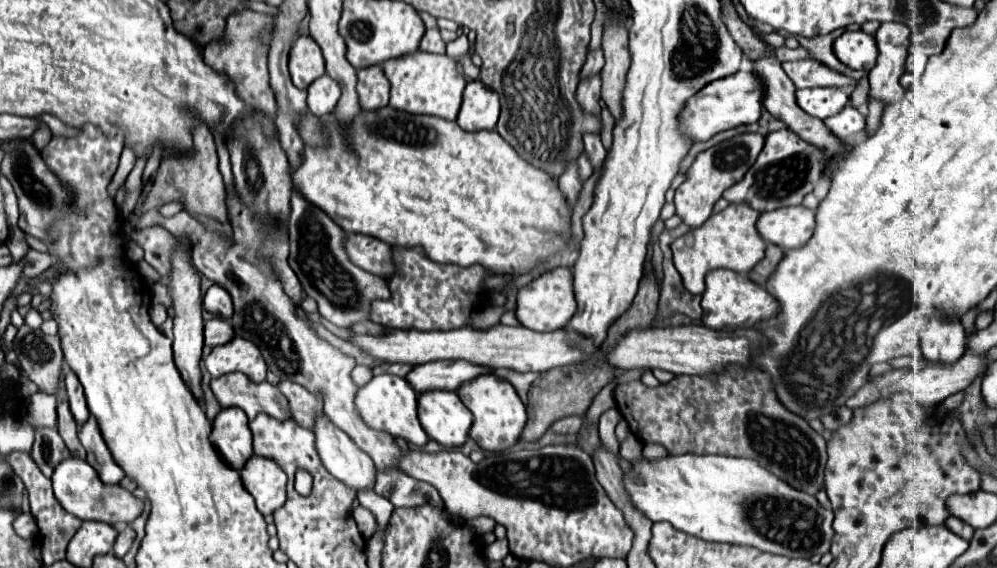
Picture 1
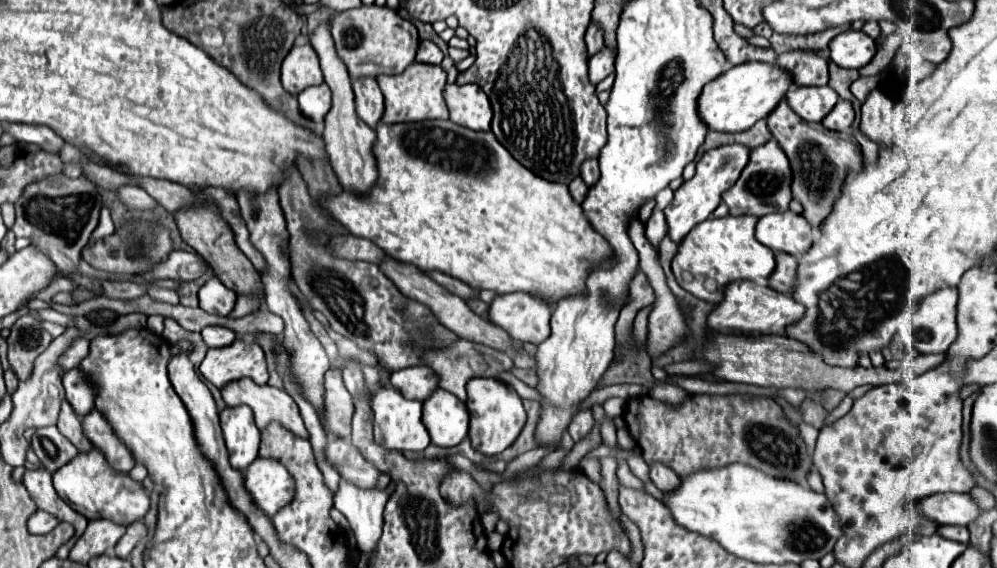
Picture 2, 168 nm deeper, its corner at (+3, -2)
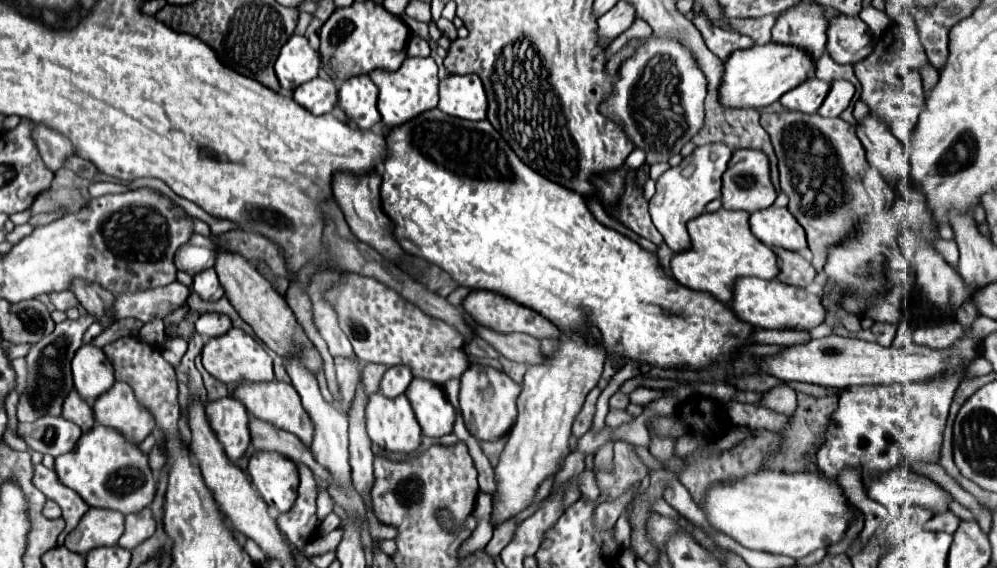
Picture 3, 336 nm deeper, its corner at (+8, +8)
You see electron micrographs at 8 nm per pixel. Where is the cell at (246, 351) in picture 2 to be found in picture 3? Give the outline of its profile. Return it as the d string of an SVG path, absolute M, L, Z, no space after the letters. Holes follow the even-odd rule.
M231 328L225 336L209 338L209 342L203 346L203 366L205 370L215 376L217 380L229 384L241 384L241 382L271 382L273 380L273 364L269 354L263 350L263 346L249 336L247 332L239 328Z

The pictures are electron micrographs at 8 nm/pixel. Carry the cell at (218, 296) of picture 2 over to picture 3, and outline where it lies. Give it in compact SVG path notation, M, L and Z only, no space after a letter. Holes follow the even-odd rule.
M209 268L209 270L201 270L195 278L193 278L193 284L191 284L193 292L197 292L203 300L219 300L225 292L219 284L219 278L217 278L217 272L215 268Z

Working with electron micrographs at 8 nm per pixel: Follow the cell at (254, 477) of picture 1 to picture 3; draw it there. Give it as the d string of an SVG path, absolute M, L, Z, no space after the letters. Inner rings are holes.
M255 452L247 472L271 510L281 514L293 506L299 486L299 472L293 460L273 452Z

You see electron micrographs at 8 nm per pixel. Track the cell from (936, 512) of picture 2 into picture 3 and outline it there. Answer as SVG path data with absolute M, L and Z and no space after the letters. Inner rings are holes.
M893 468L877 480L863 484L869 498L883 504L885 508L895 508L901 504L921 504L933 512L945 512L949 496L933 480L919 476L907 468Z

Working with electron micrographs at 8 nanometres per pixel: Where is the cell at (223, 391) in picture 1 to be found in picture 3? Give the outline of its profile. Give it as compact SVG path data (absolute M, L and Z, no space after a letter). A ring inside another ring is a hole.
M245 382L239 384L235 390L235 398L243 402L243 406L247 408L247 412L259 420L271 422L281 430L287 430L291 434L295 434L305 446L311 446L313 440L313 422L309 420L309 414L305 412L305 408L301 408L301 398L297 396L297 390L291 384L285 382Z

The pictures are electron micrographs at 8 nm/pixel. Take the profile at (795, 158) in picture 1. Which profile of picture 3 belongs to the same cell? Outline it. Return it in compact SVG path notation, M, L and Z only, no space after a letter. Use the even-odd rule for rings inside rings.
M735 150L727 172L723 176L723 208L725 210L745 210L745 212L757 212L763 208L769 208L775 202L777 194L769 180L769 158L759 150Z

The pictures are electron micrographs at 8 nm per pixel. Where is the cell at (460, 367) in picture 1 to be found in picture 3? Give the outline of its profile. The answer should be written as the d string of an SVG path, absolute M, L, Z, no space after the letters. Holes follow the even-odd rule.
M393 366L383 374L379 390L383 396L395 398L407 390L411 380L413 380L413 376L411 376L411 370L407 366Z

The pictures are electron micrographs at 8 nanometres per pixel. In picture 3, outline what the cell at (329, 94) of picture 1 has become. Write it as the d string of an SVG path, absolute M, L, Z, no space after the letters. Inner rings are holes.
M313 78L311 82L301 84L293 92L293 98L297 104L301 104L311 114L327 114L335 108L337 94L339 94L339 90L333 80Z

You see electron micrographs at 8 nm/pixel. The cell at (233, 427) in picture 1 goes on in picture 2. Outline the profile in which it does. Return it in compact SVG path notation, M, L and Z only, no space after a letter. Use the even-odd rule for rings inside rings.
M248 406L224 408L220 412L220 428L230 454L230 464L236 470L246 470L258 456L260 430L254 424L252 410Z

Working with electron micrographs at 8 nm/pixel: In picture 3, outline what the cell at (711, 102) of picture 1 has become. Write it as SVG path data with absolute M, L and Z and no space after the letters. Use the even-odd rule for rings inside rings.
M763 44L749 50L737 50L725 62L725 76L719 88L719 100L725 108L765 108L777 102L785 92L803 84L809 72L815 70L815 62L801 52L801 48L789 48L787 44Z

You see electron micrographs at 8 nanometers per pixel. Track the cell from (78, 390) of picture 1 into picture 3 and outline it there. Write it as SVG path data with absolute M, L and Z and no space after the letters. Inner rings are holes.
M83 344L77 350L71 368L77 392L91 402L105 394L115 382L113 364L107 360L105 352L93 344Z

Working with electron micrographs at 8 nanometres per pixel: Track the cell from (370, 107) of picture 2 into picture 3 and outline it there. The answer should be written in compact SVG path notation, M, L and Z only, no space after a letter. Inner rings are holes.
M355 76L341 84L339 88L339 106L345 112L347 122L361 130L373 128L381 122L377 110L377 86L371 82L369 76Z

